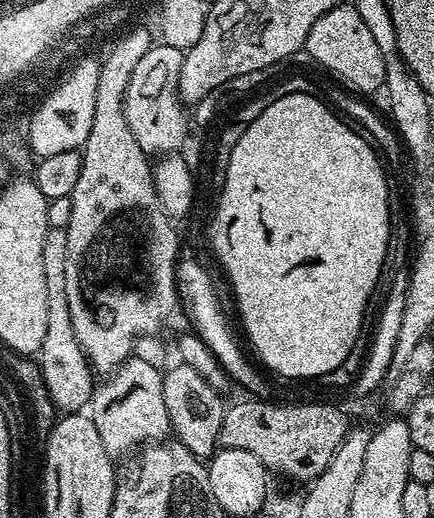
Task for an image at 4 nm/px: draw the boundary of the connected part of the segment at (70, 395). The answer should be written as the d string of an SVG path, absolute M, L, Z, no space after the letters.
M49 226L46 241L42 241L42 261L46 273L46 297L48 298L48 324L46 341L38 352L38 366L49 391L49 397L57 412L80 413L91 404L94 390L94 372L88 356L74 333L70 321L70 309L66 301L66 230L63 226Z

